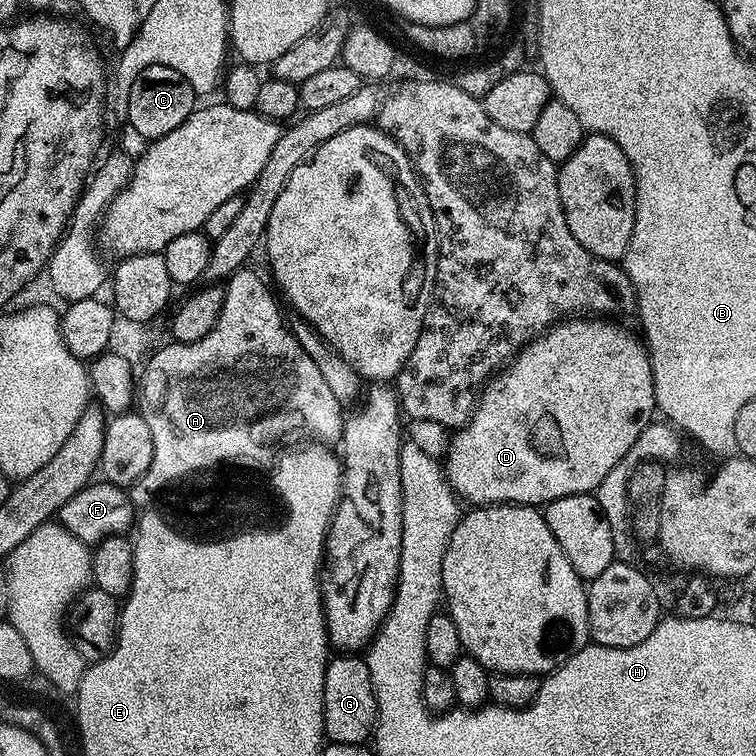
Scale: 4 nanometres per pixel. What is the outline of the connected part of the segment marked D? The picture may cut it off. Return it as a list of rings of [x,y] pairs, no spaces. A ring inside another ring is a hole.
[[[565,318],[553,324],[547,332],[540,333],[536,339],[528,341],[528,343],[512,357],[507,367],[505,367],[499,374],[493,375],[492,379],[484,385],[477,399],[476,408],[472,412],[472,416],[468,419],[468,423],[465,424],[463,428],[455,429],[455,431],[451,433],[448,441],[447,453],[442,460],[442,467],[448,485],[452,487],[452,491],[456,493],[457,497],[459,497],[461,501],[467,502],[467,500],[469,500],[469,505],[472,506],[487,506],[490,504],[527,504],[529,506],[543,506],[552,500],[566,498],[570,494],[582,494],[583,492],[587,492],[589,494],[595,493],[596,488],[602,482],[604,477],[606,477],[606,474],[610,473],[610,470],[614,469],[614,466],[618,466],[620,460],[623,460],[629,450],[631,450],[631,447],[634,446],[635,442],[638,440],[638,436],[642,434],[643,428],[653,422],[654,413],[657,411],[656,395],[654,394],[654,378],[652,377],[652,363],[648,357],[648,350],[645,341],[641,339],[637,333],[636,337],[630,329],[623,328],[620,324],[623,323],[617,322],[612,318]]]

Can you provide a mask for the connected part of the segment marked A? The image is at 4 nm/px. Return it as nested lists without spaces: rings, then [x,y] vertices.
[[[245,266],[228,277],[218,322],[206,338],[198,338],[198,342],[189,344],[168,342],[165,348],[156,348],[143,361],[144,373],[138,376],[138,411],[144,417],[146,426],[150,426],[150,438],[154,438],[154,458],[150,458],[150,468],[146,474],[142,474],[137,484],[127,489],[129,498],[136,506],[144,506],[141,504],[151,498],[152,492],[162,491],[167,484],[169,487],[190,470],[223,460],[253,462],[262,451],[275,449],[279,440],[296,436],[299,432],[304,438],[316,442],[341,439],[345,417],[345,413],[340,412],[341,400],[334,398],[318,366],[314,366],[306,350],[298,346],[298,338],[294,338],[289,321],[286,316],[284,320],[276,305],[277,297],[269,281],[264,281],[250,269]]]

